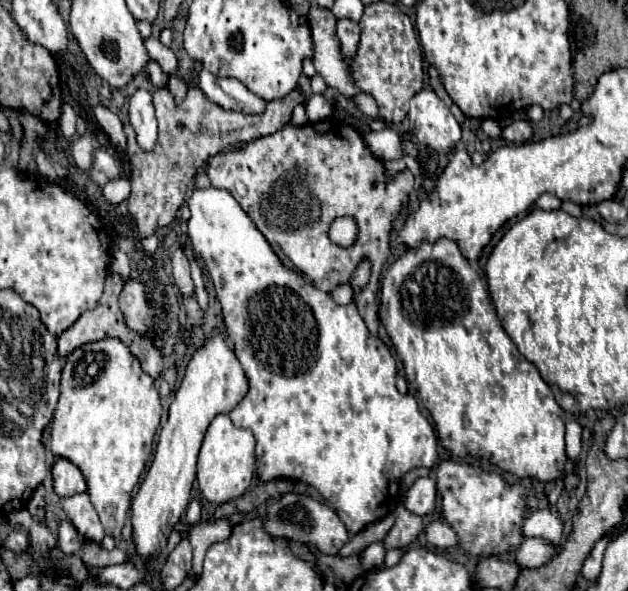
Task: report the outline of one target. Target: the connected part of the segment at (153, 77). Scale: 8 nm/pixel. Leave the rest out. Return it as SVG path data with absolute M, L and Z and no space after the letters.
M150 61L150 71L146 71L146 77L150 77L150 81L154 85L158 85L158 87L162 87L166 83L166 79L168 79L168 75L154 61Z

